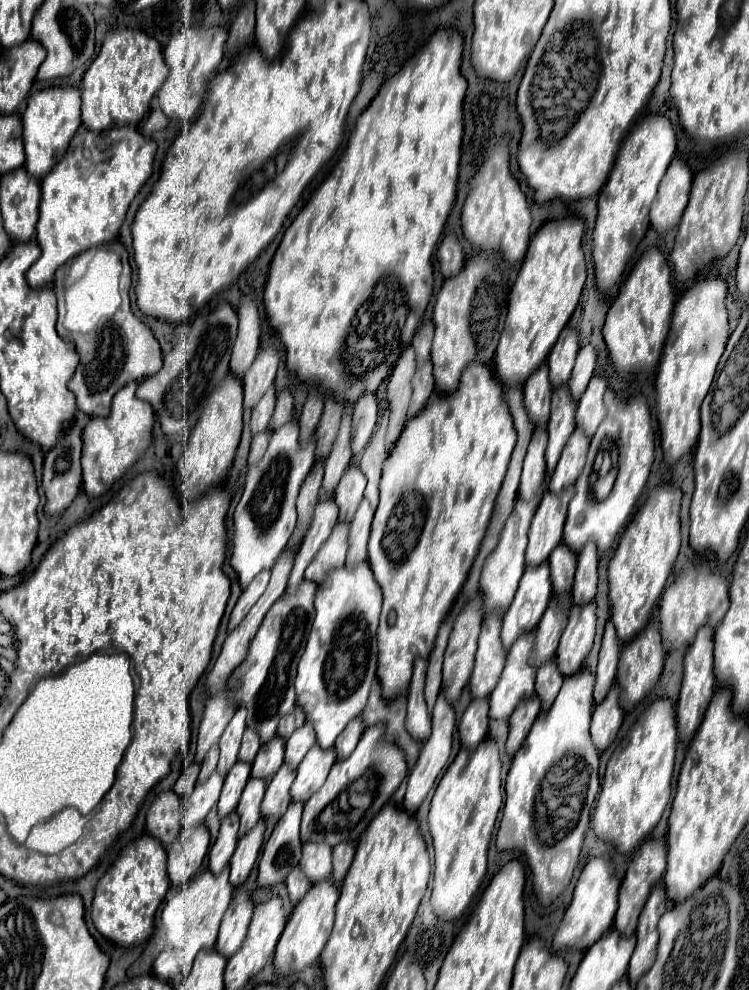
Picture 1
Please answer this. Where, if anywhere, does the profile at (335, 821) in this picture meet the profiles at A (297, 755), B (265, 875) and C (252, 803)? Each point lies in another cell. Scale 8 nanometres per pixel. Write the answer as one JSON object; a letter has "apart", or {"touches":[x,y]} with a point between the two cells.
{"A":"apart","B":{"touches":[300,824]},"C":"apart"}

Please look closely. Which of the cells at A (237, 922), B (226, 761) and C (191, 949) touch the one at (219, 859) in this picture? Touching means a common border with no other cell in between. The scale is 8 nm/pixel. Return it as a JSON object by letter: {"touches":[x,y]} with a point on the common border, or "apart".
{"A":"apart","B":"apart","C":{"touches":[216,874]}}

